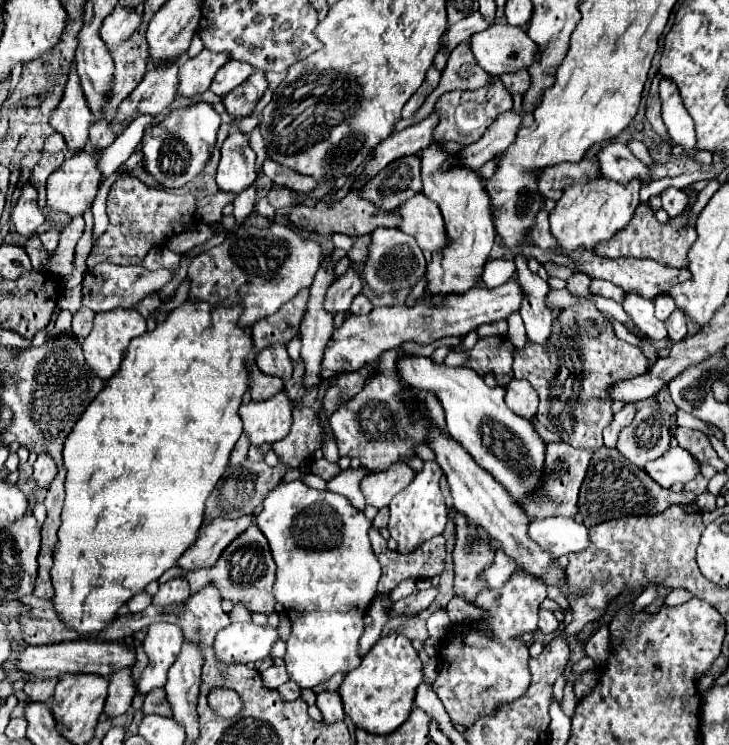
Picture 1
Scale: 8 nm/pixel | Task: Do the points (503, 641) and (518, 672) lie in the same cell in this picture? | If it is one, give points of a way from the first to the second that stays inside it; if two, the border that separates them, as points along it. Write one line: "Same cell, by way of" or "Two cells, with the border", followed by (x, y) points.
Same cell, by way of (514, 654)

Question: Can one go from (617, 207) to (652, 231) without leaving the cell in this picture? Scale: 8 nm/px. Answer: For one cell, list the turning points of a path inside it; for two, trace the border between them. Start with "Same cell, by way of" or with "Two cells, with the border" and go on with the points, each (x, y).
Two cells, with the border (594, 251), (599, 243), (612, 239), (617, 231), (621, 231), (634, 217), (637, 207), (642, 203)

